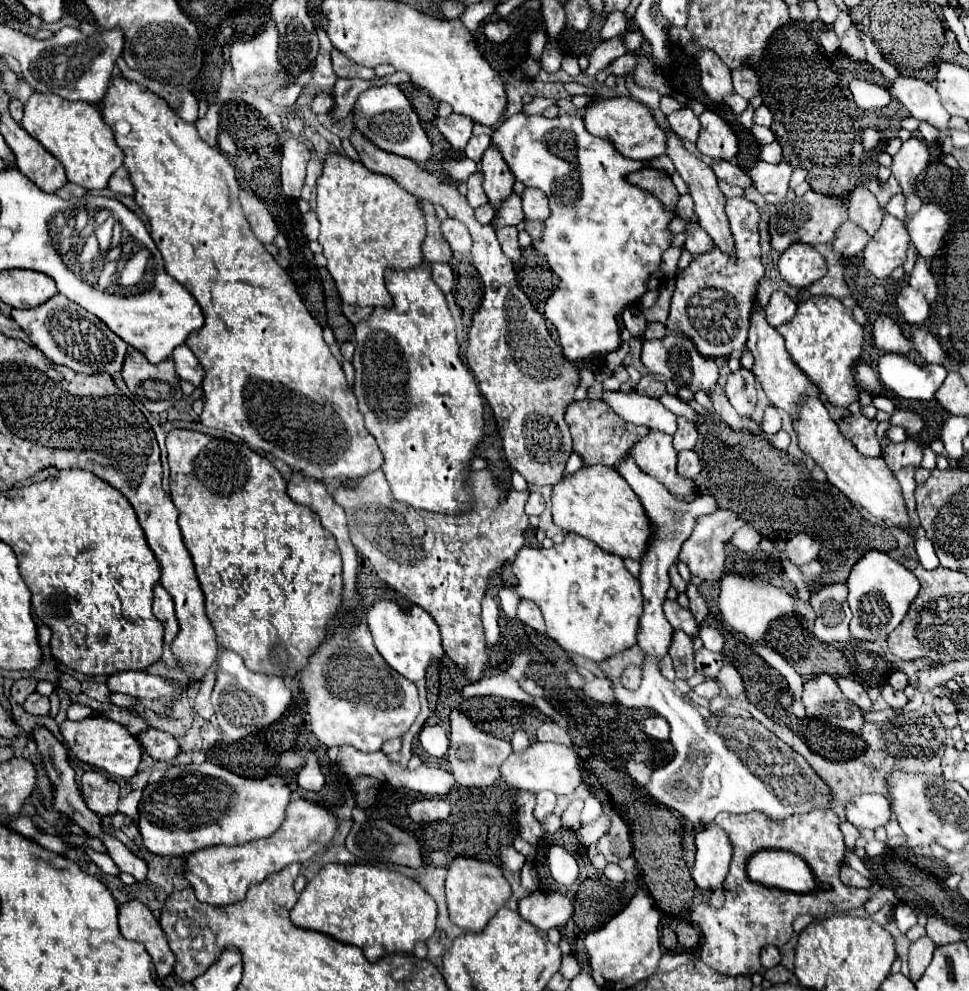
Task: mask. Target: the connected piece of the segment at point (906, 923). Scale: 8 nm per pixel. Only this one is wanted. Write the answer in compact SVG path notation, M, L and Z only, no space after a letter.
M899 904L895 908L895 922L897 922L897 926L899 926L901 932L907 932L911 926L917 924L917 916L915 916L915 912L909 906Z

